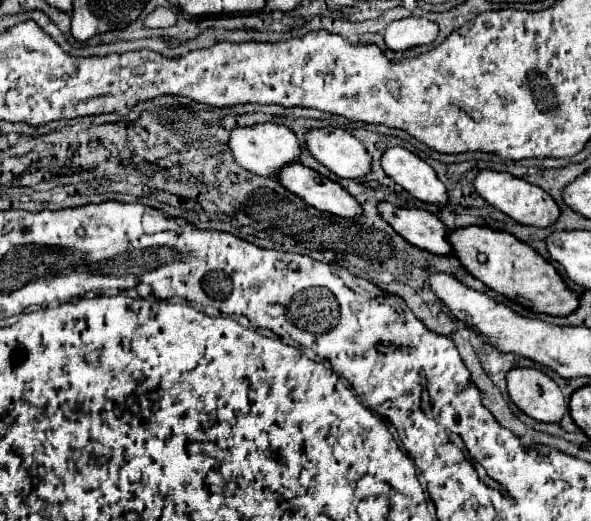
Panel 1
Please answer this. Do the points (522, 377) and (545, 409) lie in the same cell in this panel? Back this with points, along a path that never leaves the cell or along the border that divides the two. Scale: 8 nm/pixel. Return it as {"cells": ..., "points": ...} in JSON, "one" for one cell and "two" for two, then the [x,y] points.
{"cells":"one","points":[[533,394]]}

